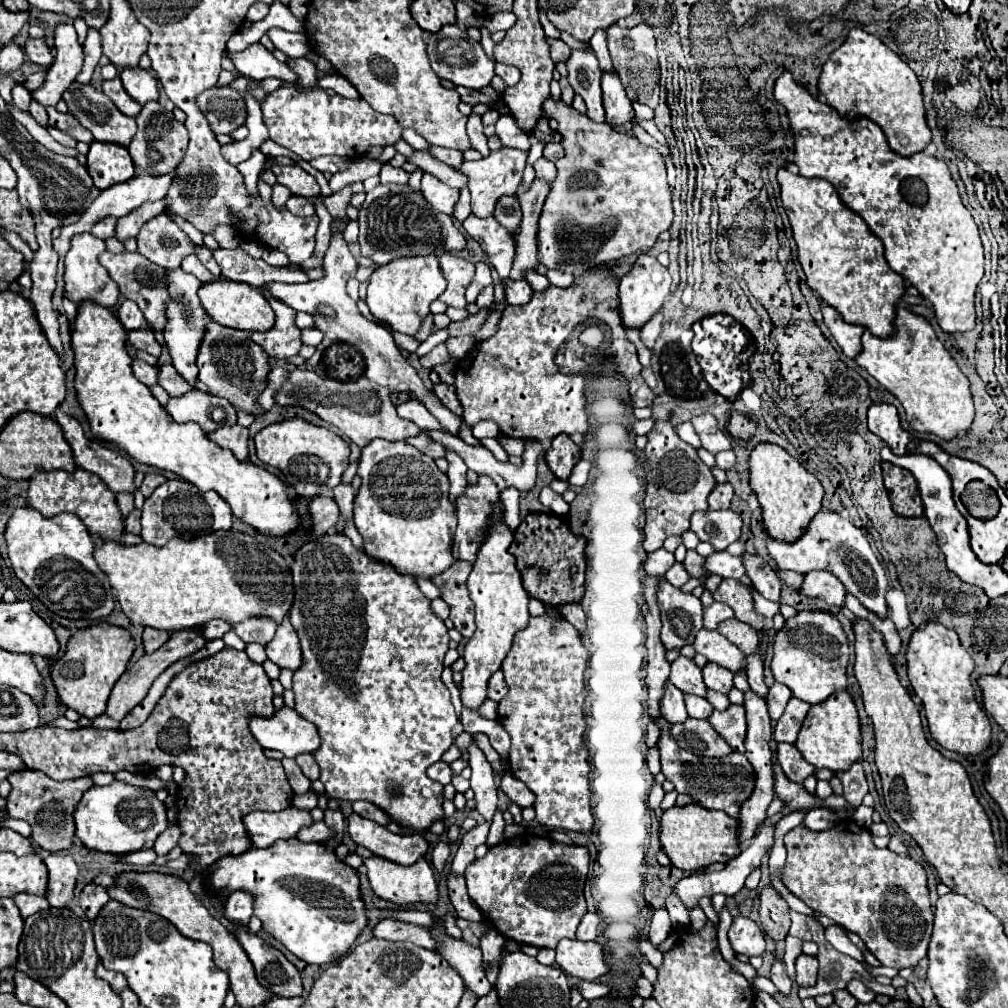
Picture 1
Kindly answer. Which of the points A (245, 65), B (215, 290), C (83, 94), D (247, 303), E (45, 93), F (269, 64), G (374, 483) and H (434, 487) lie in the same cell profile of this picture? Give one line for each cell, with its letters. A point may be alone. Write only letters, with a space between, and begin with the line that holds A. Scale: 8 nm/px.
A F
B D
C
E
G H

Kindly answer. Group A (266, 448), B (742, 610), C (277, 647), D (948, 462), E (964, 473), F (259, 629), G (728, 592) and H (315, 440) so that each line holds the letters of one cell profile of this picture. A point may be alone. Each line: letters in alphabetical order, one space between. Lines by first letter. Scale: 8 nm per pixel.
A H
B G
C
D E
F

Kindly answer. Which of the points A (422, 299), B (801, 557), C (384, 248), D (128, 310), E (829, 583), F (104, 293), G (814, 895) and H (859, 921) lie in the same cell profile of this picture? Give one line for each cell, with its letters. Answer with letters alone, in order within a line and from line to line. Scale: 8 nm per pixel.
A
B
C
D
E
F
G H

